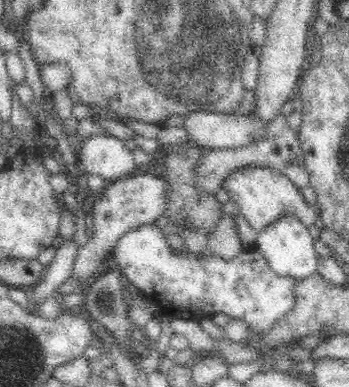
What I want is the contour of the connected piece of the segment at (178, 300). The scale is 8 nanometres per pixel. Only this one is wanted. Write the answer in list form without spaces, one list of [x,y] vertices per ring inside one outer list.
[[[149,223],[127,232],[115,244],[109,263],[123,273],[125,280],[134,283],[142,291],[145,299],[159,307],[159,315],[168,315],[171,319],[188,319],[199,323],[206,318],[223,314],[235,321],[247,324],[253,333],[267,335],[278,323],[284,322],[296,306],[295,286],[299,280],[289,275],[277,275],[259,247],[255,243],[242,246],[240,254],[231,260],[221,259],[215,254],[201,257],[193,252],[175,252],[167,243],[164,226]]]

